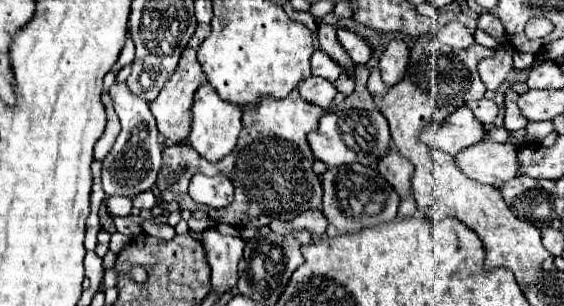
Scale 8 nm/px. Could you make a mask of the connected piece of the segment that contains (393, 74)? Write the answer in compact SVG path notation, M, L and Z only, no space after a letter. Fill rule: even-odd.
M393 39L379 57L379 69L385 85L395 85L401 81L407 59L409 59L409 49L403 43L403 39Z

